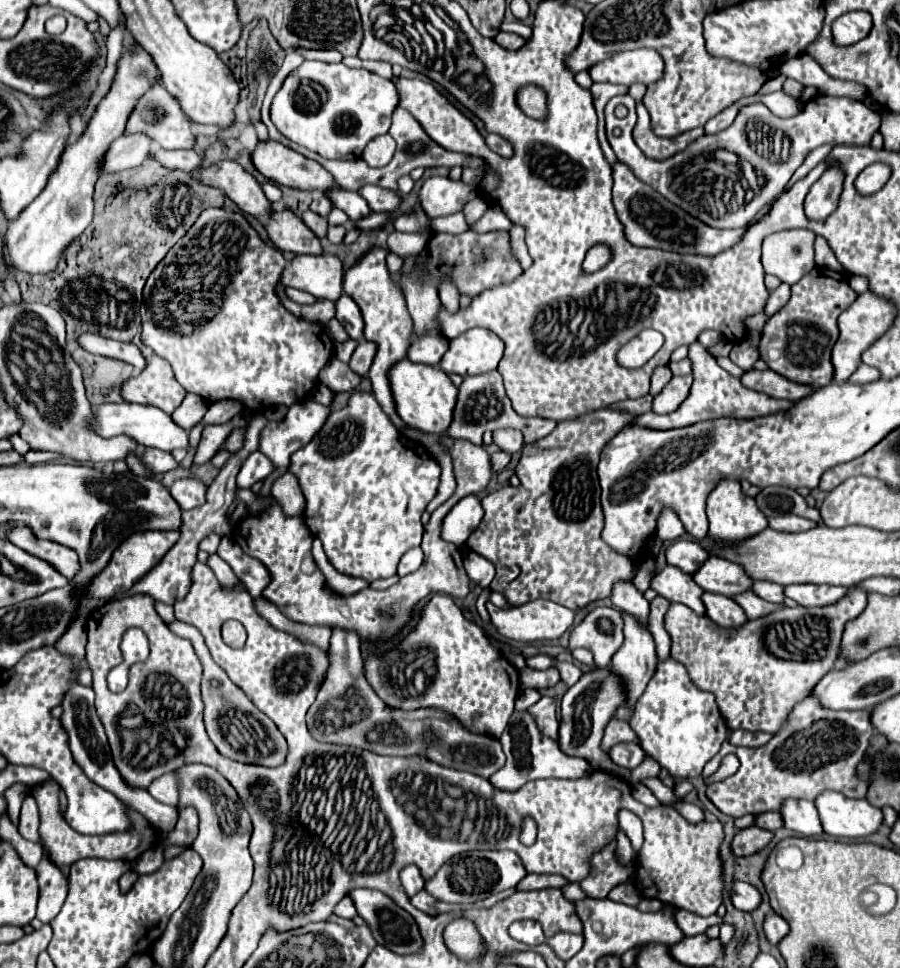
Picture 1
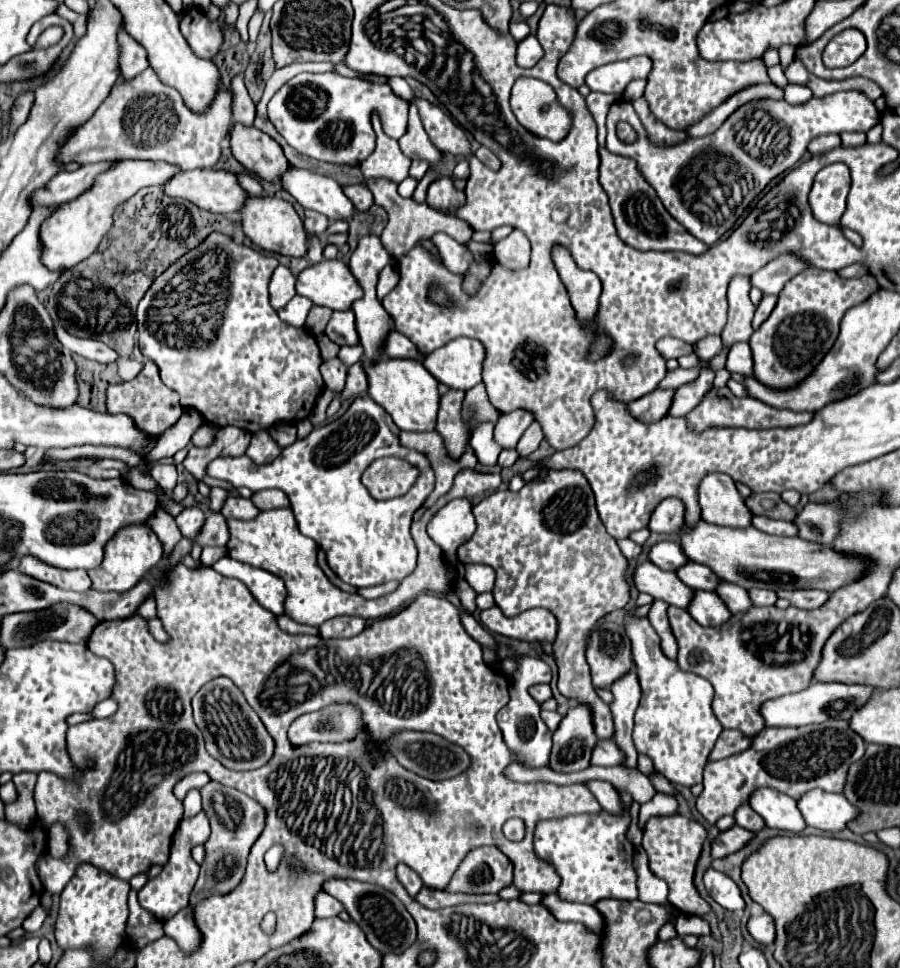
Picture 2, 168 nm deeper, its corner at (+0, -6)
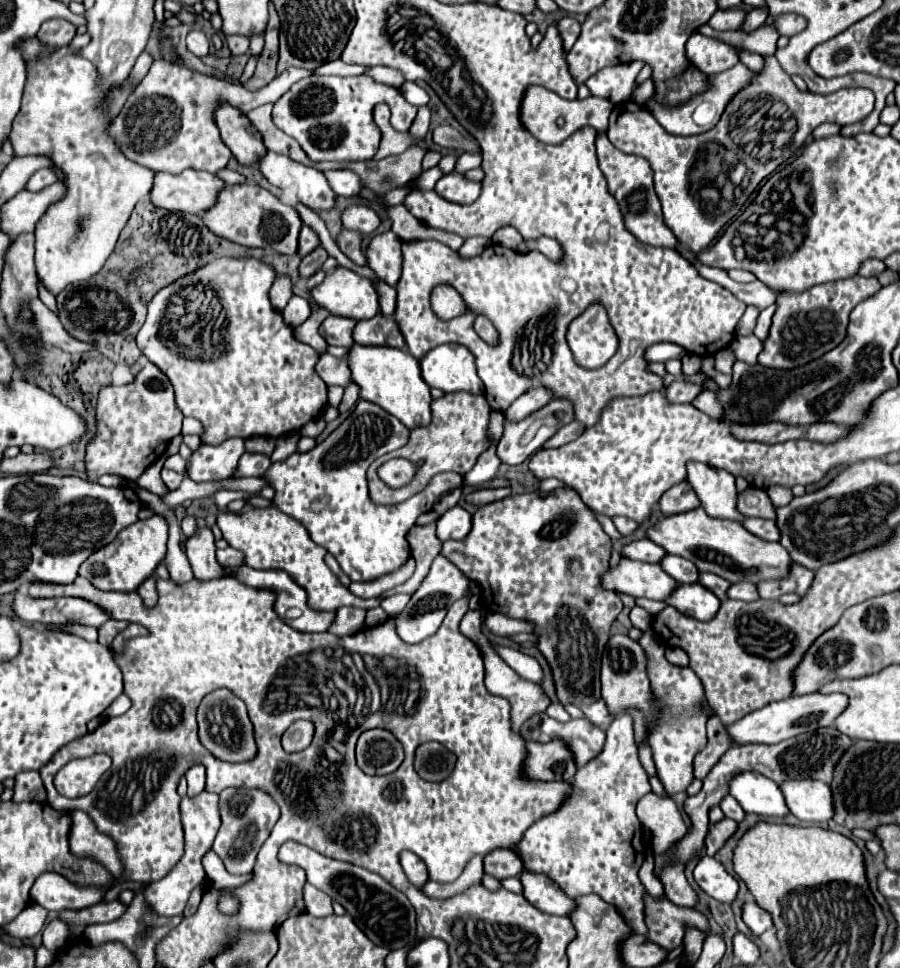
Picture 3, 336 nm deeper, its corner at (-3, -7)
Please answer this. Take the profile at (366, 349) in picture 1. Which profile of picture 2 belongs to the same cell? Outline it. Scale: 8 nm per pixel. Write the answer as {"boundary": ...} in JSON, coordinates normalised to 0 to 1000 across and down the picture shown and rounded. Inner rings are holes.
{"boundary":[[[398,374],[398,376],[387,380],[387,393],[384,393],[384,399],[382,399],[380,407],[378,407],[378,413],[402,409],[402,407],[407,407],[407,403],[409,403],[409,393],[407,393],[402,374]]]}

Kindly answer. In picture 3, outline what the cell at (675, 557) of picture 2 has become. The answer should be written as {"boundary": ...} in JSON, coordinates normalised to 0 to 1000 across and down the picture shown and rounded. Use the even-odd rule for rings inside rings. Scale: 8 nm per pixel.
{"boundary":[[[714,557],[714,559],[703,559],[692,567],[694,575],[701,575],[706,580],[717,580],[717,582],[734,582],[734,577],[741,573],[741,569],[737,565],[732,565],[730,561]]]}

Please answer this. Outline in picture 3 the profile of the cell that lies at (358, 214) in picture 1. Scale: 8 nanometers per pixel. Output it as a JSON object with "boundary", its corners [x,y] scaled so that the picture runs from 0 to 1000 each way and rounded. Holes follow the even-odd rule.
{"boundary":[[[297,156],[286,170],[301,191],[310,195],[323,195],[339,214],[352,220],[368,218],[372,214],[374,201],[370,195],[366,195],[361,181],[350,173],[334,170],[303,156]]]}

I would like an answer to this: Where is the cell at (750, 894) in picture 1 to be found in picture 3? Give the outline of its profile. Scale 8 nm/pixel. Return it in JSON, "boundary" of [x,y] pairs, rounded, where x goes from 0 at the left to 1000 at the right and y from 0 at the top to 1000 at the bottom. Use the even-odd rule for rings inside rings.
{"boundary":[[[783,883],[783,885],[774,892],[770,904],[772,904],[774,914],[777,914],[786,925],[790,925],[792,929],[797,929],[797,931],[801,931],[801,933],[810,933],[810,935],[819,929],[819,923],[821,923],[821,912],[819,912],[819,908],[812,906],[812,904],[806,900],[806,896],[803,896],[799,889],[794,889],[792,885],[786,885],[786,883]]]}

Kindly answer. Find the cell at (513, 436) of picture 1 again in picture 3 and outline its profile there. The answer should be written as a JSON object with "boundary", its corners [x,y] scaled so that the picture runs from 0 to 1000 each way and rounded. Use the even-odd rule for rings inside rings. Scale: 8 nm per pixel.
{"boundary":[[[603,400],[599,402],[588,402],[586,406],[581,406],[563,425],[561,431],[563,435],[581,435],[583,431],[588,431],[590,427],[599,425],[601,420],[606,420],[612,414],[612,406]]]}

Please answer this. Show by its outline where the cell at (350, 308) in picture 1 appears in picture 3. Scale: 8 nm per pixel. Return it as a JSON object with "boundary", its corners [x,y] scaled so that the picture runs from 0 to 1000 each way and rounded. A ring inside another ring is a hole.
{"boundary":[[[366,325],[359,336],[357,336],[357,346],[366,356],[377,356],[377,358],[390,358],[392,352],[392,340],[397,332],[388,327],[377,327],[377,325]]]}

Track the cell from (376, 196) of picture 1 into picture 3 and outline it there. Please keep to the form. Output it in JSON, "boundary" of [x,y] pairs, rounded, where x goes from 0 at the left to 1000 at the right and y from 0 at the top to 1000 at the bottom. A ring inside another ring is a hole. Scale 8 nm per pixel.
{"boundary":[[[381,175],[381,177],[361,177],[361,183],[363,183],[368,195],[374,201],[379,201],[379,204],[397,204],[401,199],[401,187],[388,175]]]}

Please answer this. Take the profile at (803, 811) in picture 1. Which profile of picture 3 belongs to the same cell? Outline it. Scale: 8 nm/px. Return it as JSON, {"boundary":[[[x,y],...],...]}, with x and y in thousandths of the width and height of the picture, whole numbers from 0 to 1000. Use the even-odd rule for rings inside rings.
{"boundary":[[[821,799],[812,807],[810,819],[830,840],[866,846],[877,842],[877,834],[872,832],[872,823],[866,811],[843,799]]]}

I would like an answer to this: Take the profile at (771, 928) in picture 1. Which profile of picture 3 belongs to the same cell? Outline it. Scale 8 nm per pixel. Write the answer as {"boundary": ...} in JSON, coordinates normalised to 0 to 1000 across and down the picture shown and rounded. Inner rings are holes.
{"boundary":[[[830,931],[826,935],[826,951],[839,968],[843,968],[846,964],[850,964],[852,960],[859,958],[857,945],[850,939],[846,939],[841,933],[834,933],[834,931]]]}

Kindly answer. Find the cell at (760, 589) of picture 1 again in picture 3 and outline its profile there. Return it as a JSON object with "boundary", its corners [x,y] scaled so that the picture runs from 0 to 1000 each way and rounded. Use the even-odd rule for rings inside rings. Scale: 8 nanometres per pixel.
{"boundary":[[[817,602],[817,604],[812,604],[808,615],[812,619],[821,619],[821,621],[841,621],[843,619],[841,606],[837,602]]]}

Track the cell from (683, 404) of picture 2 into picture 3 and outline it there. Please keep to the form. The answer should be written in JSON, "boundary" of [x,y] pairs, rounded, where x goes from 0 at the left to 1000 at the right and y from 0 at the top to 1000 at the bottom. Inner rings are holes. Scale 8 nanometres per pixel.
{"boundary":[[[806,358],[801,361],[797,367],[794,367],[794,381],[799,385],[806,385],[806,387],[812,387],[812,377],[817,373],[817,367],[812,363],[812,358]]]}

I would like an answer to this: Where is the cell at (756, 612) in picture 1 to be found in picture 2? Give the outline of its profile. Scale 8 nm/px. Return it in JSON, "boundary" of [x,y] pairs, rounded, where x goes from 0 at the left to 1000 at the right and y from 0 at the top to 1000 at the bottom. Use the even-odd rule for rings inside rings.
{"boundary":[[[800,599],[800,603],[796,605],[793,610],[802,622],[809,626],[809,630],[816,634],[816,632],[827,632],[829,628],[833,628],[833,618],[831,618],[831,612],[827,607],[822,607],[820,603],[811,603],[811,601],[804,601]]]}

